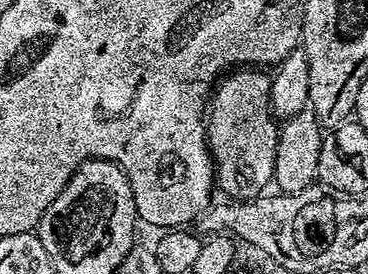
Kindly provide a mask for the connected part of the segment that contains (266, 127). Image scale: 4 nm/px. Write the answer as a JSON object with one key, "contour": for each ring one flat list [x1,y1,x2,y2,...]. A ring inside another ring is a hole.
{"contour":[[233,70,216,85,207,105,207,139,209,154,213,158,213,167,218,181,227,187,253,188,267,178,272,177,275,166,275,146,279,131,278,121,269,109,270,73,265,70]]}

